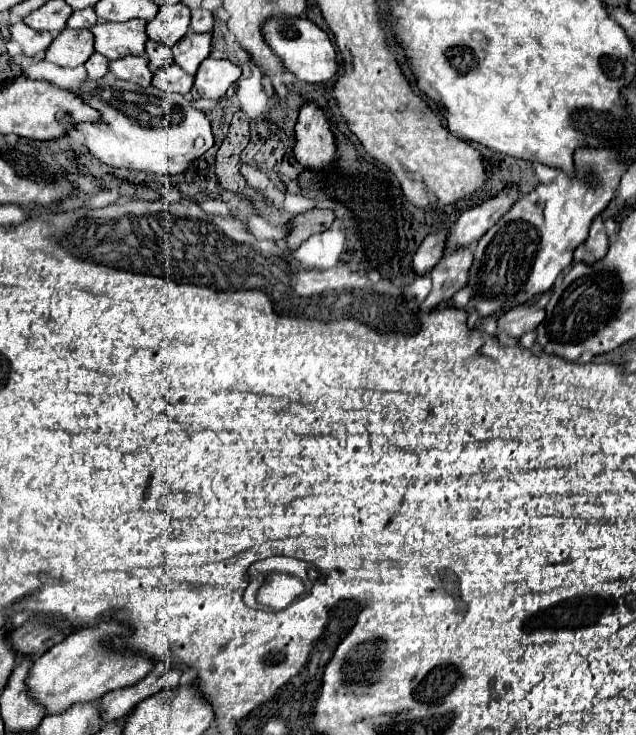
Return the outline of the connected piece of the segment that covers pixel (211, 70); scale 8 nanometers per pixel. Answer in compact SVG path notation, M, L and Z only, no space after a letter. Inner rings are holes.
M205 59L195 75L195 85L191 89L193 99L219 99L225 95L229 85L233 85L241 75L241 67L231 61Z

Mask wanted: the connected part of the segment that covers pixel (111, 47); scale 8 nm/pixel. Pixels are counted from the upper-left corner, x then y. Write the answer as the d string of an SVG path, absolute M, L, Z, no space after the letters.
M129 19L125 23L97 23L89 31L95 37L95 51L109 61L127 55L145 55L147 21Z

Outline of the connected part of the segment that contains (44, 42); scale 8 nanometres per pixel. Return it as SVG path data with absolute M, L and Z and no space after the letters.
M17 21L15 25L11 25L11 39L15 39L21 45L25 55L33 57L33 55L41 55L49 47L53 35L49 31L31 29L23 21Z

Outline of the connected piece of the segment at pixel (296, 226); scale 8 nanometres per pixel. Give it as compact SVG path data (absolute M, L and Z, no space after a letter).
M309 209L309 211L293 217L289 223L289 233L285 237L285 245L289 247L289 251L295 251L311 235L329 229L333 219L335 219L335 215L329 209Z

